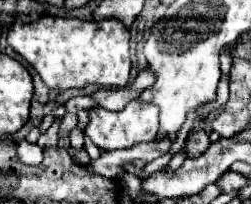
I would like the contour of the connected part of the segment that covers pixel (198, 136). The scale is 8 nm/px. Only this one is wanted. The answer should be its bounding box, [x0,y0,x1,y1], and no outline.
[185,128,211,158]

